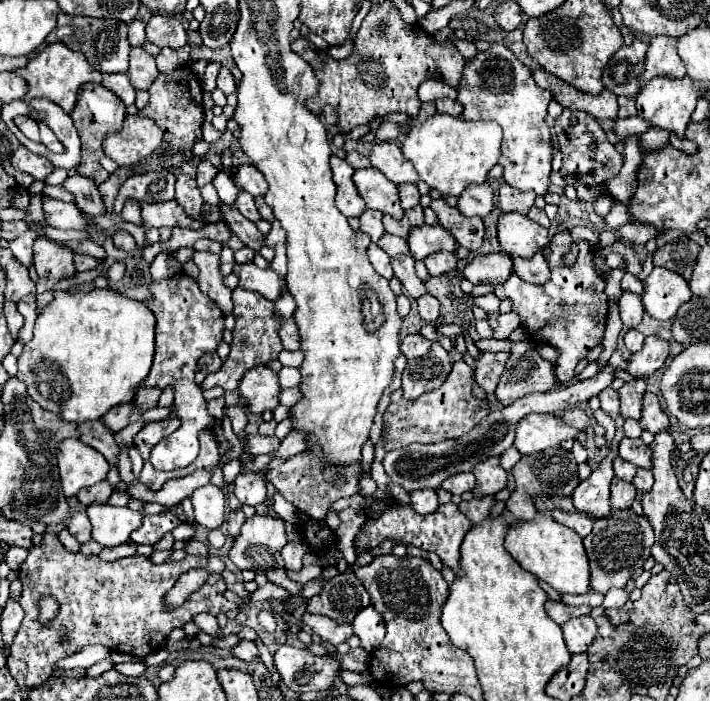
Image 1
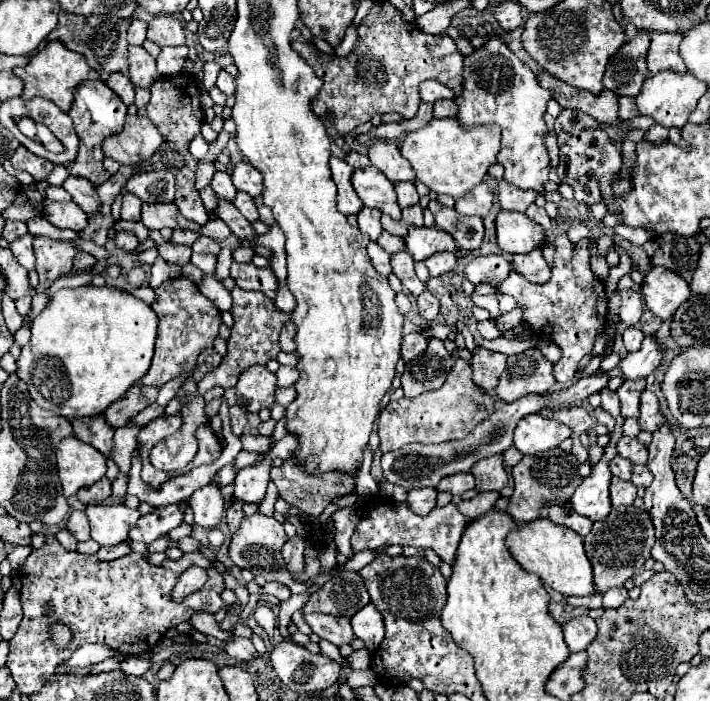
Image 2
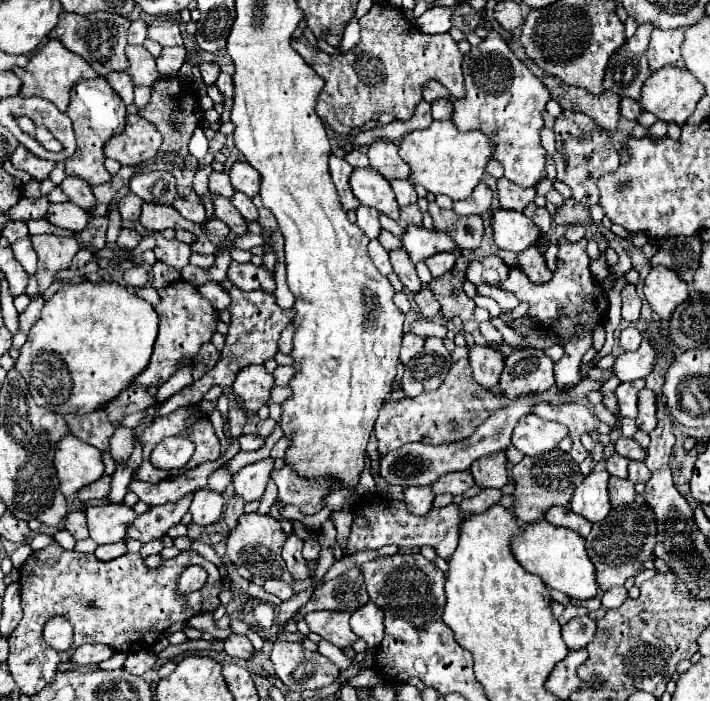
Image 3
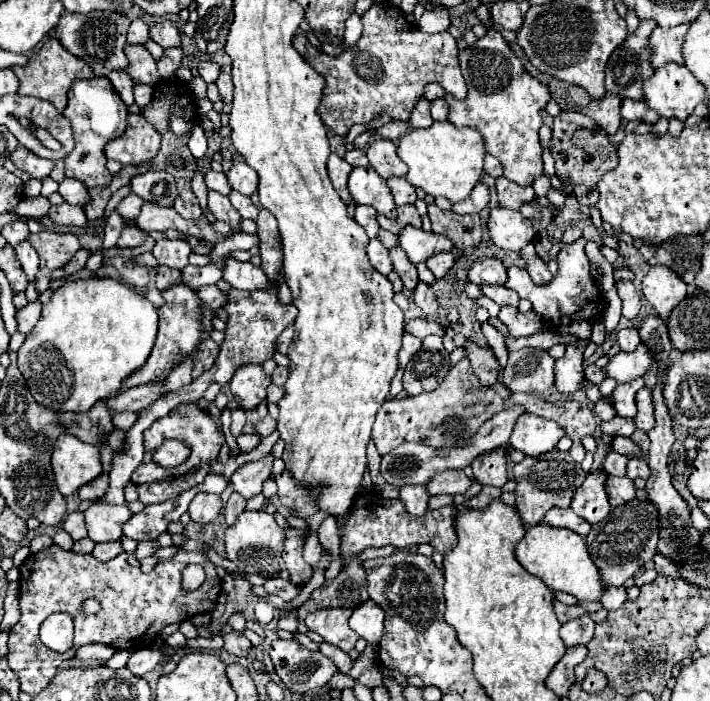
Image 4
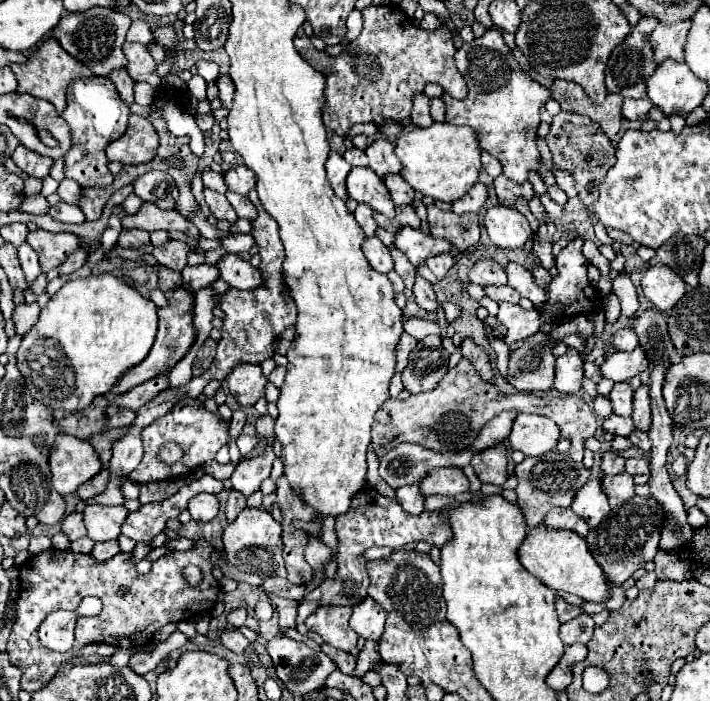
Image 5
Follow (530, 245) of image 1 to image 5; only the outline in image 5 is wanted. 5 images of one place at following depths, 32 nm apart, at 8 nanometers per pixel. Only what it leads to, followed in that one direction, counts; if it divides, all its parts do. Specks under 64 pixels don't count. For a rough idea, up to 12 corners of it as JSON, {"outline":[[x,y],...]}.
{"outline":[[488,208],[482,224],[490,240],[506,250],[532,236],[516,208]]}

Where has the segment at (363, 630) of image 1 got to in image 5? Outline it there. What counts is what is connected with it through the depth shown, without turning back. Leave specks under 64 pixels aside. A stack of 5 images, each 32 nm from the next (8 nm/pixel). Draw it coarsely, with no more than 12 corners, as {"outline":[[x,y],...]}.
{"outline":[[366,598],[354,606],[350,628],[378,642],[384,608]]}

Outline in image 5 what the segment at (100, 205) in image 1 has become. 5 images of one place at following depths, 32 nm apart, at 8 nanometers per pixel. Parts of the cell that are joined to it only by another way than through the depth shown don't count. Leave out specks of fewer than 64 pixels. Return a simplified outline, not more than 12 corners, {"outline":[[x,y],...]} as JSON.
{"outline":[[64,178],[58,196],[68,204],[78,204],[82,186]]}

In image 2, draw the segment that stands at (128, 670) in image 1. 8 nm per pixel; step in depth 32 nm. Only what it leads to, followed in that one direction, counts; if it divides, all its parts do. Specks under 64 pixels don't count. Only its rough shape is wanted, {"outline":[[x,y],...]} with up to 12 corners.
{"outline":[[148,654],[132,656],[120,664],[120,672],[142,676],[150,668]]}

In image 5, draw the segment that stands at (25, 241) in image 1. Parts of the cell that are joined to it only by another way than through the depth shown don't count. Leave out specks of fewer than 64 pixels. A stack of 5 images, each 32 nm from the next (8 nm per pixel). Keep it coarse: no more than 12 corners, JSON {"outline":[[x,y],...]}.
{"outline":[[28,242],[20,244],[18,260],[32,284],[40,274],[38,256]]}

